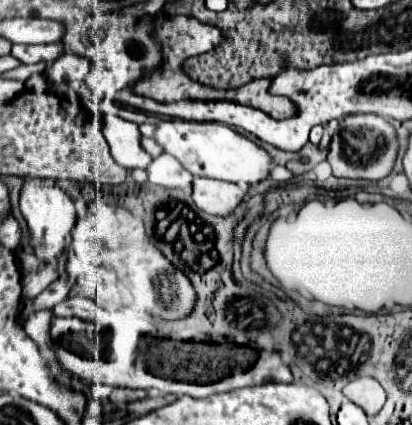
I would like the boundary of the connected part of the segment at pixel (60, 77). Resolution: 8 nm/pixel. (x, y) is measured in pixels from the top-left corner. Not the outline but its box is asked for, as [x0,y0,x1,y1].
[46,54,92,82]

